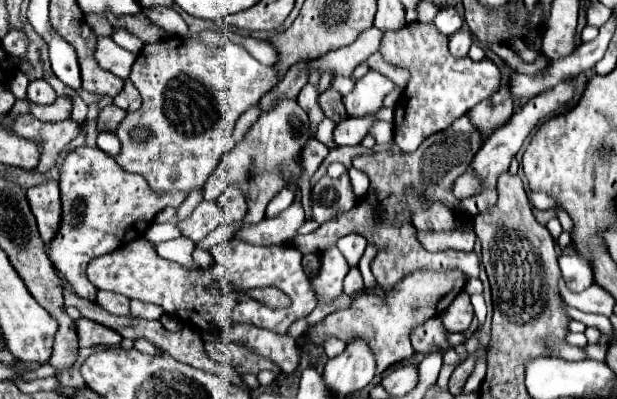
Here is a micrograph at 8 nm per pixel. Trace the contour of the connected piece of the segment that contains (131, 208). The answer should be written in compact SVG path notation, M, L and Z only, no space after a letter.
M76 148L68 152L60 170L62 224L54 244L46 248L52 264L66 276L74 292L82 298L96 298L96 288L86 278L86 264L94 256L114 252L146 234L156 214L168 206L180 206L186 196L154 196L140 174L130 174L100 148Z

